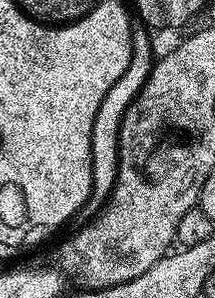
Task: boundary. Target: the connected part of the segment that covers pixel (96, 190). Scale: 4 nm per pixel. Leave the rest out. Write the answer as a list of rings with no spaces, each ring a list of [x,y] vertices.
[[[134,25],[131,32],[131,56],[127,64],[127,72],[111,84],[111,92],[103,96],[103,104],[99,104],[99,112],[95,116],[95,124],[91,132],[91,156],[93,157],[93,187],[89,193],[89,199],[78,214],[72,215],[71,222],[74,227],[80,228],[93,221],[101,213],[103,207],[109,203],[109,197],[113,191],[113,185],[117,179],[117,142],[121,139],[121,121],[127,112],[127,108],[135,100],[135,96],[143,88],[147,76],[153,71],[155,53],[153,54],[153,42],[149,39],[150,31],[144,25]]]

